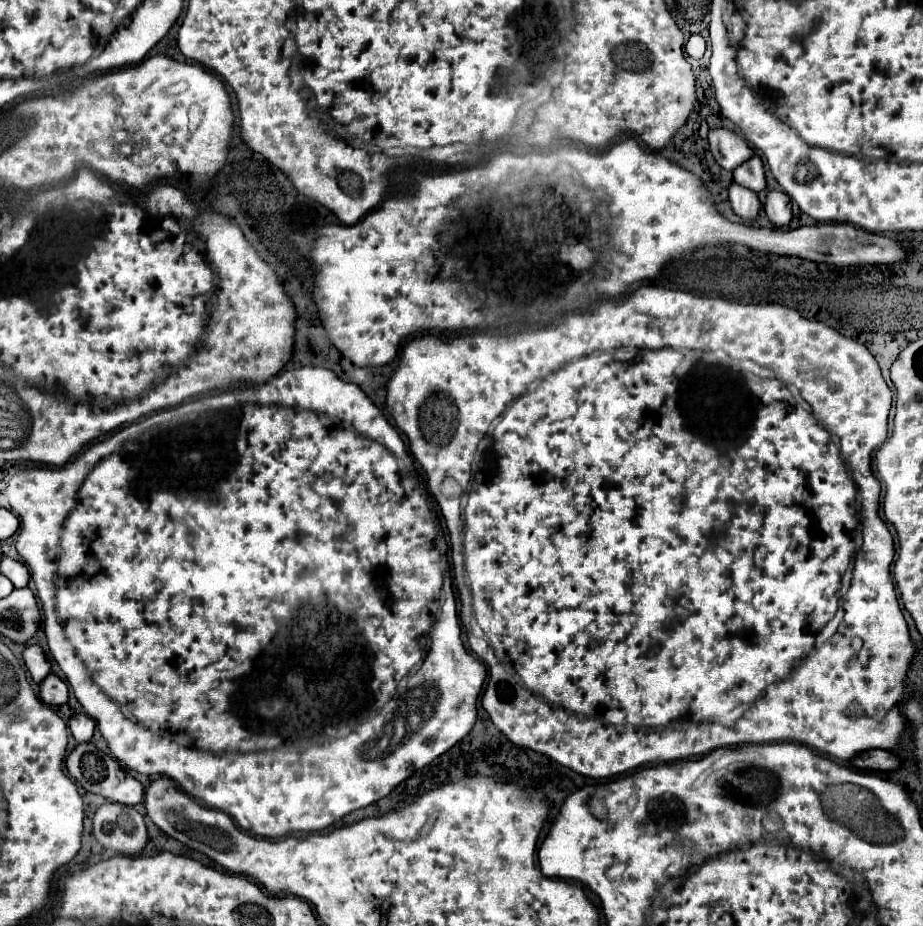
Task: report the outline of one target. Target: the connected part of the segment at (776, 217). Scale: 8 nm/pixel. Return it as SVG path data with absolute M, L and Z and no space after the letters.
M770 191L766 197L766 203L764 203L764 211L776 227L786 227L792 219L790 197L782 191Z

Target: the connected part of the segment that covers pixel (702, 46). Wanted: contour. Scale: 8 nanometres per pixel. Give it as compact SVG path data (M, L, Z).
M690 35L688 43L686 43L686 51L688 51L690 57L702 59L702 55L706 51L706 41L702 39L702 35Z

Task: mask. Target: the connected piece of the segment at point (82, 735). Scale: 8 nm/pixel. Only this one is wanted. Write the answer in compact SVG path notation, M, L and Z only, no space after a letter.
M84 713L72 715L72 719L68 721L68 727L70 727L70 731L72 731L72 735L78 743L86 743L86 741L92 739L94 721L88 715L84 715Z

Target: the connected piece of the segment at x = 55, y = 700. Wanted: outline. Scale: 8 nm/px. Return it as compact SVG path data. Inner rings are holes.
M50 673L42 683L40 683L40 697L46 705L64 705L68 701L68 685L56 677L54 673Z

